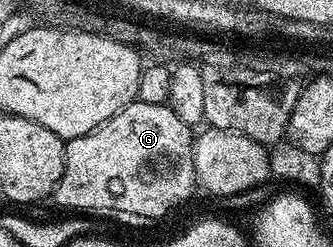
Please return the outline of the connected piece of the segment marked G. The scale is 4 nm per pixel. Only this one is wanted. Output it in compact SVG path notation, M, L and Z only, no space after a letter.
M135 99L87 136L78 136L67 143L66 165L56 189L56 201L62 208L71 208L69 211L74 214L143 216L154 220L169 208L184 203L196 189L194 141L191 125L184 123L173 108Z

